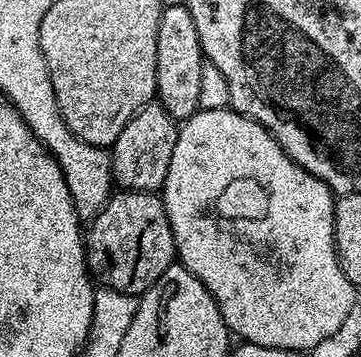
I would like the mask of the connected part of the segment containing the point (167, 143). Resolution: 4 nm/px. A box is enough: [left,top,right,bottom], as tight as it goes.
[110,103,178,193]

